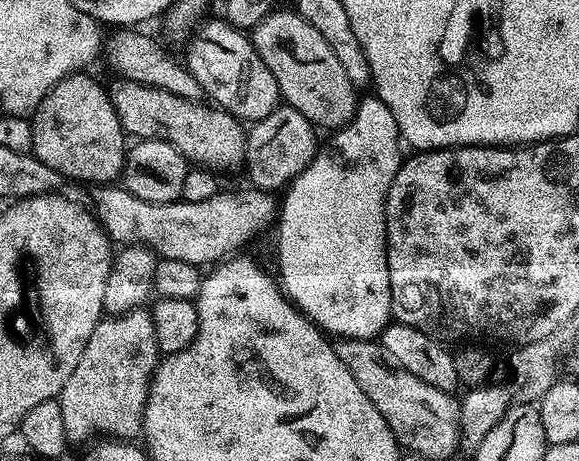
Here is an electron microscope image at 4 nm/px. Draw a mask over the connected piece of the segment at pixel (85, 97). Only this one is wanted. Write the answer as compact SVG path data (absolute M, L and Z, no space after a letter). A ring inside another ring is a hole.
M74 71L64 76L43 98L43 102L33 113L32 156L47 167L57 171L66 181L86 180L89 186L109 186L113 180L125 171L125 154L127 151L127 133L121 127L121 119L113 105L113 97L93 76L85 76L84 71Z

